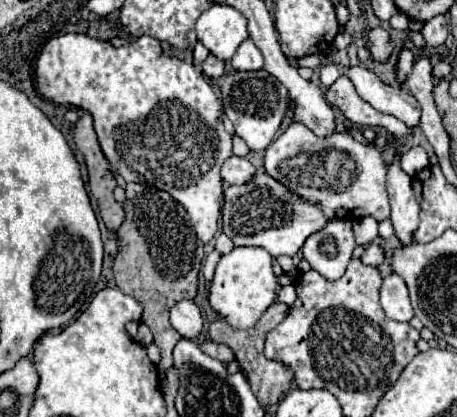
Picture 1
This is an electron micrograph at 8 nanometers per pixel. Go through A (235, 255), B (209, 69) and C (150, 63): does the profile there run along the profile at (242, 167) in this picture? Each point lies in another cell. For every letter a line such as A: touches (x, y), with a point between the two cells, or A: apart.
A: apart
B: apart
C: touches (221, 168)

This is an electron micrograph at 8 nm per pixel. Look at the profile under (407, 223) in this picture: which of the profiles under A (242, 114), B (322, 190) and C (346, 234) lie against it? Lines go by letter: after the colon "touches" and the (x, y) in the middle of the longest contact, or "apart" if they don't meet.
A: apart
B: touches (386, 189)
C: apart

